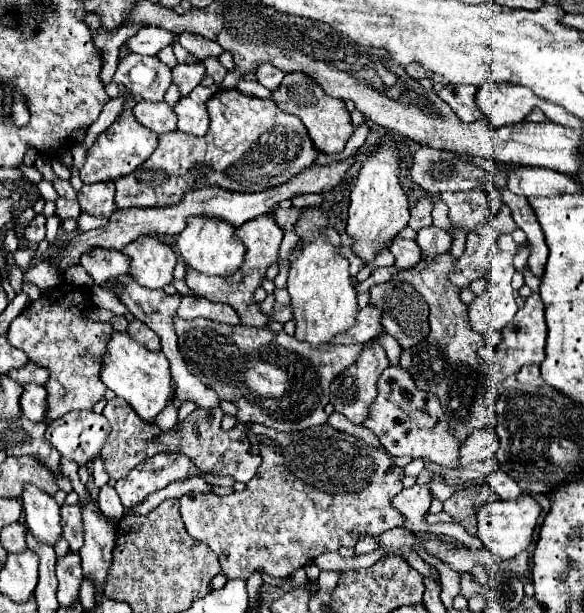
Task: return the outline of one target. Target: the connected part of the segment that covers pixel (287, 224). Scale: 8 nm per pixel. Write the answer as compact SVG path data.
M274 208L274 210L268 212L268 214L272 214L272 218L276 220L276 224L280 224L280 228L282 228L284 232L288 232L288 230L294 230L294 224L296 224L296 220L298 220L298 216L300 216L300 210L298 210L298 208L288 208L288 210Z

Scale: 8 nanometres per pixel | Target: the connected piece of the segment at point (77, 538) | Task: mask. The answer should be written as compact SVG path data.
M62 506L62 536L72 548L78 552L84 544L84 528L82 528L82 514L80 506Z

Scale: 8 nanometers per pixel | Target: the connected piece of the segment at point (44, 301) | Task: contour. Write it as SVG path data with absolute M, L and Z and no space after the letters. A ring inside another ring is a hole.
M64 284L54 292L42 294L34 304L28 304L28 308L10 324L10 344L24 350L32 362L50 372L50 378L44 384L48 392L46 420L56 420L72 410L92 410L92 406L104 398L106 386L100 380L100 354L106 350L112 326L86 320L84 314L90 308L88 290Z

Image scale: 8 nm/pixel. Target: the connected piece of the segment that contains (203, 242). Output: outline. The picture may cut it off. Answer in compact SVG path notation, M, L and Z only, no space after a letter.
M212 216L188 218L186 228L176 238L176 248L188 266L192 266L194 270L202 274L210 274L210 276L234 274L240 268L244 260L244 252L246 252L244 244L236 236L236 226L230 226L226 220L212 218Z

